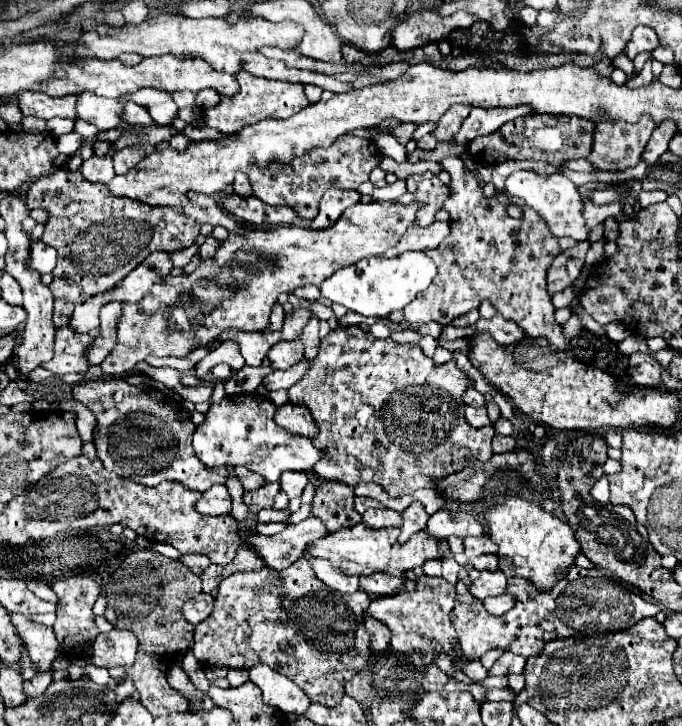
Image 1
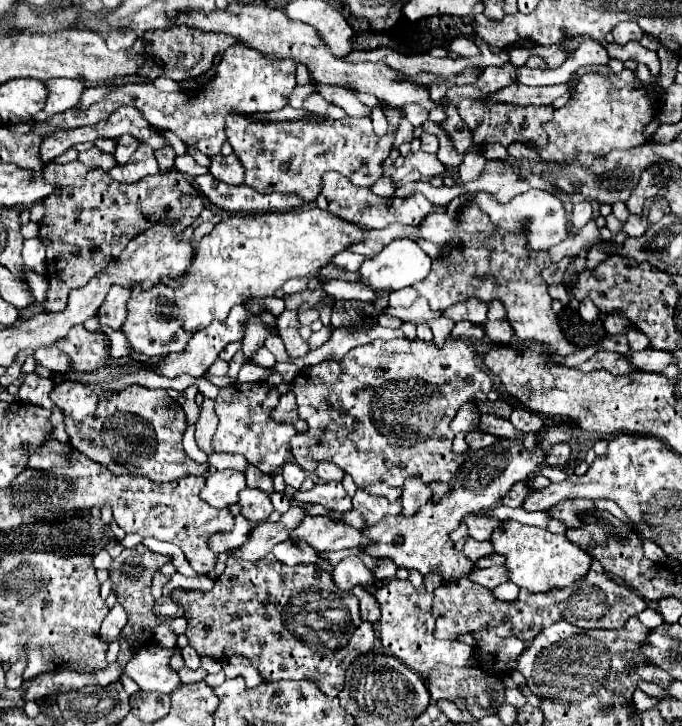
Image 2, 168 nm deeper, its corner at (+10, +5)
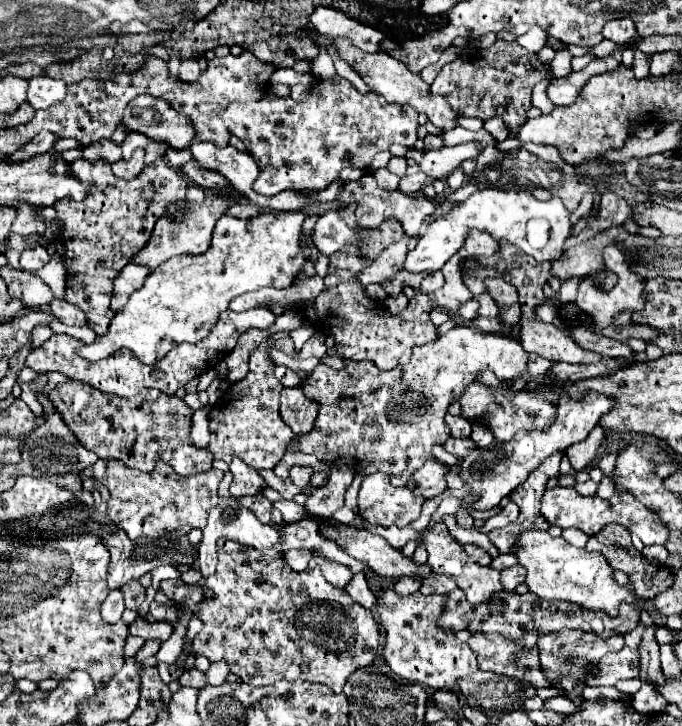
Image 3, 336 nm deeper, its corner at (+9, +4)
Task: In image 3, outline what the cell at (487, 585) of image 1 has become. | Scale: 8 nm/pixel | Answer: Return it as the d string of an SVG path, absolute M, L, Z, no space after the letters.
M518 564L500 572L500 582L502 582L502 588L506 592L514 592L514 588L524 582L524 578L526 578L526 570Z

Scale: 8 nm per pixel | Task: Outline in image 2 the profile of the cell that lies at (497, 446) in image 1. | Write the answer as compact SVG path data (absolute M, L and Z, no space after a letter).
M473 431L473 433L465 435L465 441L467 441L467 445L469 445L469 449L471 449L471 451L475 451L475 449L479 449L479 447L489 445L489 443L493 443L495 439L497 439L497 437L489 435L489 433L481 433L481 431Z

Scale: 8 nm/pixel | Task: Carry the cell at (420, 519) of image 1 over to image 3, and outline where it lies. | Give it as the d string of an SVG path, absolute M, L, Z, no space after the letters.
M426 462L420 470L416 470L412 474L412 478L408 482L408 488L422 498L440 496L448 490L444 474L446 474L444 466L440 466L438 462Z

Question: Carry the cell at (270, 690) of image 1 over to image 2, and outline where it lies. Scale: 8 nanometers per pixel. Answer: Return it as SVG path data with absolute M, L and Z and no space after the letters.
M233 655L229 659L223 659L223 673L225 677L237 677L241 675L247 683L247 687L257 687L259 683L263 683L259 671L249 663L249 659L245 657L239 657L239 655Z

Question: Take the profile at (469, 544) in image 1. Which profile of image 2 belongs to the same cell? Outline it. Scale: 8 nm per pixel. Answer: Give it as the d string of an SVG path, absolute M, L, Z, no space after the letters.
M467 537L467 543L465 543L465 547L463 547L463 553L469 557L469 559L473 559L473 561L477 561L477 559L481 559L481 557L485 557L485 555L491 555L493 553L493 545L489 543L489 541L475 541L475 539L471 539L471 537Z

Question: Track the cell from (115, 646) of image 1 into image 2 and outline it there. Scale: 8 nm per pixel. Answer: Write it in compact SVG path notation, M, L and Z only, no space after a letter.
M115 603L111 607L111 611L109 611L109 615L105 617L103 625L101 625L101 639L111 643L113 639L119 637L121 629L125 627L125 623L127 623L127 613L125 613L125 609L119 603Z

